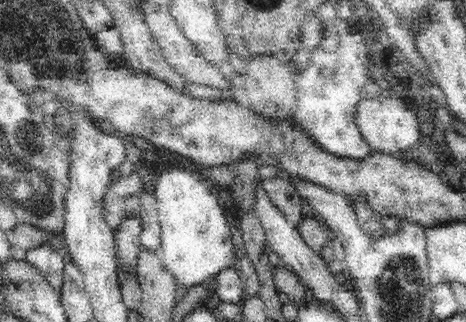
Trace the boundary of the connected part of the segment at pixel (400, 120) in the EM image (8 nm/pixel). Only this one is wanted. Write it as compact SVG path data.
M363 94L358 99L354 111L354 122L372 153L389 154L396 153L396 151L406 151L406 149L414 147L420 137L418 119L408 109L408 105L400 99L382 97L381 94L378 97L367 97Z

